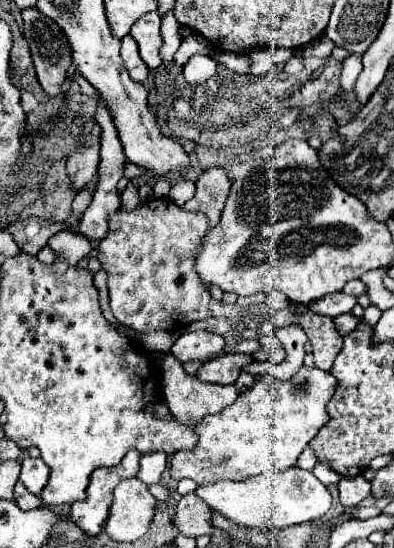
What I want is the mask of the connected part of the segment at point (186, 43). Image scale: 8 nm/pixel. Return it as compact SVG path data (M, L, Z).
M191 32L189 36L185 36L181 40L179 50L175 52L175 64L185 66L193 54L209 54L209 42L205 38L201 38L201 34L197 34L197 32Z

